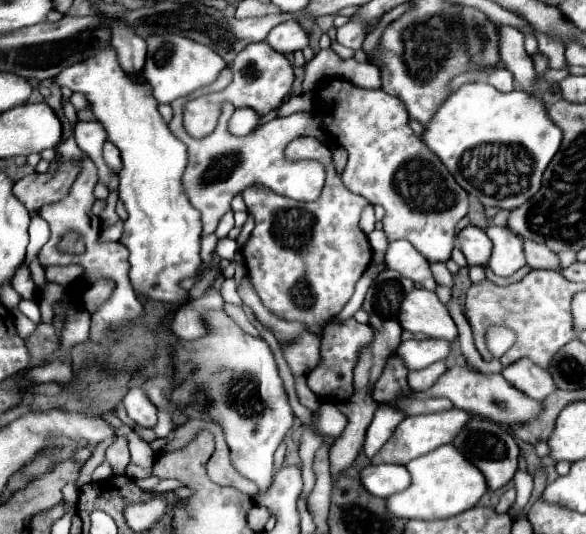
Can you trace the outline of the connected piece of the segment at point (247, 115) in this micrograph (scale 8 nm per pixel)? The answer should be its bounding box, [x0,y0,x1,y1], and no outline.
[230,107,260,135]

